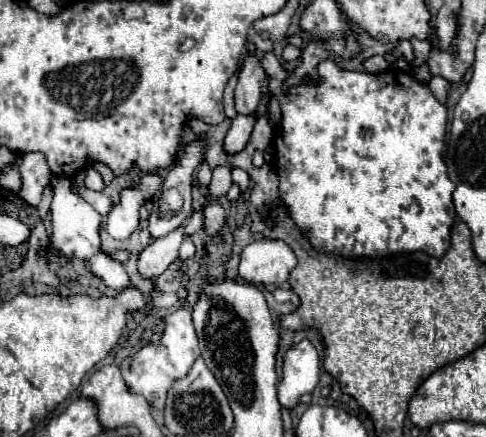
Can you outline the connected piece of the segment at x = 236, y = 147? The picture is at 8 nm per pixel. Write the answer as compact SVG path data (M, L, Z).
M236 115L234 121L232 121L232 127L226 135L226 141L224 141L224 149L228 153L238 153L246 147L248 143L248 137L252 133L252 127L256 123L256 115Z

